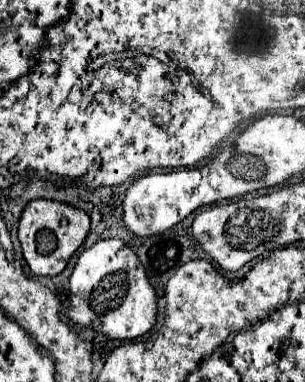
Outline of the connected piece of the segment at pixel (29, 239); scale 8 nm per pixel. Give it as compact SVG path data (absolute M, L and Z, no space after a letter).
M35 199L31 201L19 221L19 241L23 247L23 257L37 277L55 277L59 275L71 255L83 245L89 233L89 215L83 209L71 207L67 203L59 201L47 201L47 199Z

